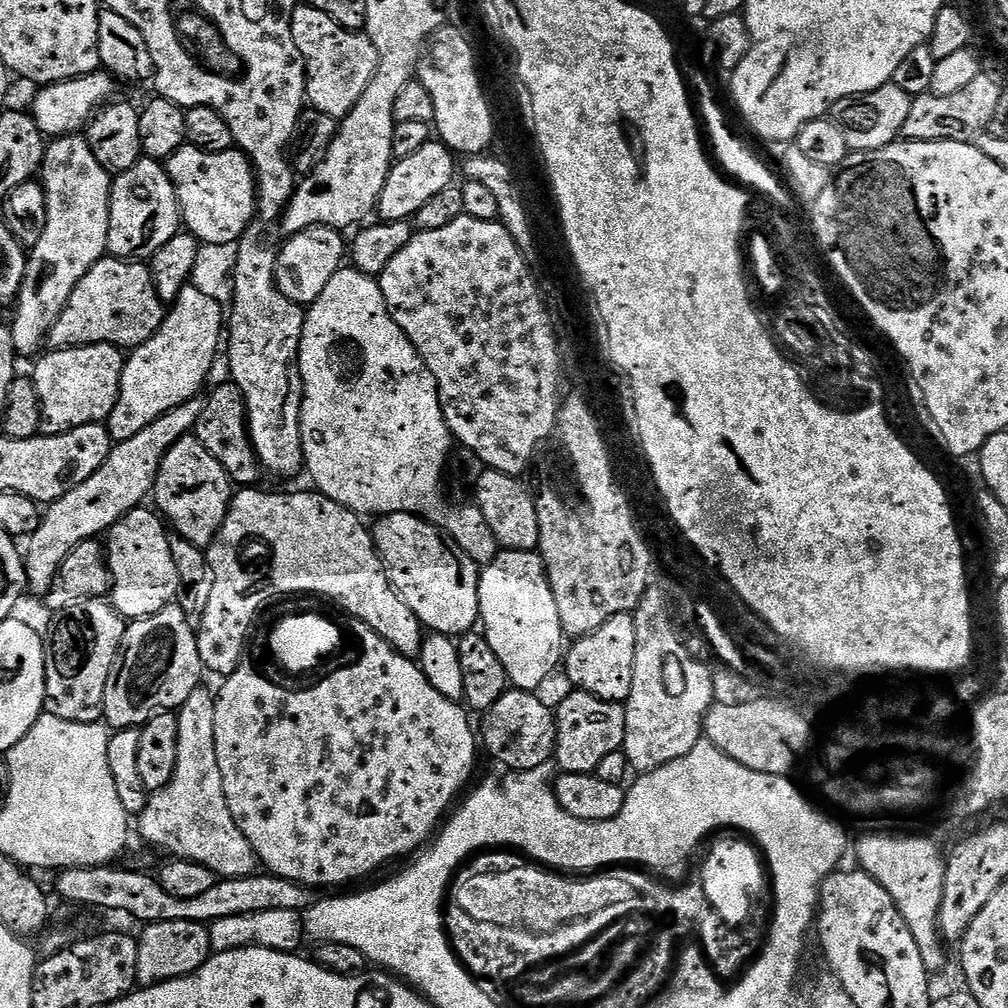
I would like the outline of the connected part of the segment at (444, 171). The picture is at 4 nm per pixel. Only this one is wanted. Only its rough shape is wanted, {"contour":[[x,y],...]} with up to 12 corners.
{"contour":[[442,142],[395,161],[376,203],[381,221],[411,221],[453,187]]}

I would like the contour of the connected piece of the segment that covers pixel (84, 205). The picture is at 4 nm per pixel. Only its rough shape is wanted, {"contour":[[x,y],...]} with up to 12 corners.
{"contour":[[97,70],[41,87],[46,230],[10,319],[41,355],[74,286],[105,259],[113,177],[83,135],[113,99]]}

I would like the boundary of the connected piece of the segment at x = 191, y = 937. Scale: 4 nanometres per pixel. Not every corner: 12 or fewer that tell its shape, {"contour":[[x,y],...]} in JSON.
{"contour":[[207,924],[138,932],[137,985],[194,974],[213,955]]}

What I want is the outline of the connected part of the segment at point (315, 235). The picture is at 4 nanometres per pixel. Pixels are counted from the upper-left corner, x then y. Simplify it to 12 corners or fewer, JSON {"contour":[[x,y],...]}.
{"contour":[[314,226],[276,254],[276,285],[307,306],[346,260],[341,229]]}

